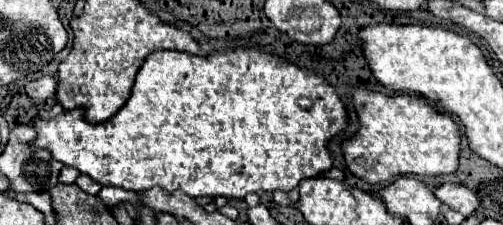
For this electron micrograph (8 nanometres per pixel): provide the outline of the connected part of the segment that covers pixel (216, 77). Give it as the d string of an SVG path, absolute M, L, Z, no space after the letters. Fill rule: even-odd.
M236 47L236 49L216 51L206 57L180 51L156 51L146 57L142 69L136 75L136 83L132 87L130 99L114 117L110 117L108 121L104 121L100 125L92 125L92 123L84 121L80 111L64 111L62 115L58 115L50 121L36 117L32 127L36 129L38 135L36 135L36 143L32 143L32 145L52 151L54 159L62 161L68 167L76 167L80 173L90 175L100 185L114 185L114 187L122 187L128 191L146 191L146 187L162 187L172 193L184 191L190 197L220 197L220 195L224 195L224 197L240 199L240 197L246 197L248 193L256 193L256 191L292 191L302 179L318 177L318 175L326 173L332 167L328 143L332 137L340 135L346 129L346 123L348 123L346 107L344 107L340 95L334 91L334 87L322 75L318 75L314 71L304 71L274 53L266 53L256 47ZM300 97L310 97L314 101L314 107L310 111L300 109L298 107Z

